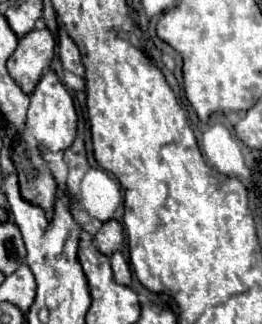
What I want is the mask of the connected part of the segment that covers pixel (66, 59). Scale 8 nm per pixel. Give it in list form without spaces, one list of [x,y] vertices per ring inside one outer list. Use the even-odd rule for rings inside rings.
[[[58,27],[58,55],[60,55],[60,61],[62,61],[64,69],[84,77],[84,67],[82,67],[82,61],[80,61],[80,51],[74,45],[74,41],[68,37],[64,27]]]

